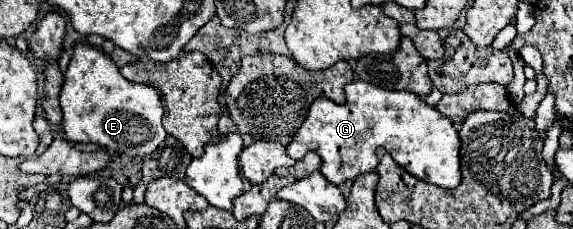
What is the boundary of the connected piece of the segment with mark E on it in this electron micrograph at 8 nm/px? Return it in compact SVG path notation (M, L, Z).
M76 43L64 85L60 91L60 107L64 113L62 129L72 143L98 143L110 151L124 155L148 155L164 139L162 127L164 105L160 93L144 83L130 83L118 71L118 65L102 49Z

